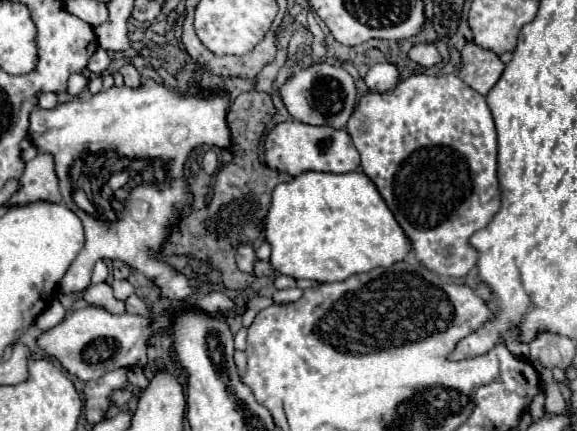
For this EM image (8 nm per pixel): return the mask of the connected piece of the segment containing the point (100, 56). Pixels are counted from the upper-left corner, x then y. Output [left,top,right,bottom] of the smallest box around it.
[87,49,111,75]

